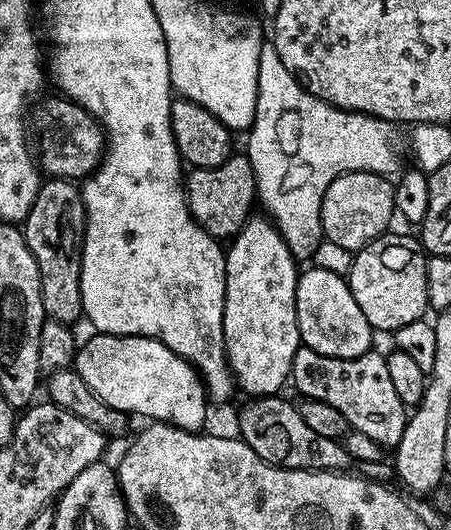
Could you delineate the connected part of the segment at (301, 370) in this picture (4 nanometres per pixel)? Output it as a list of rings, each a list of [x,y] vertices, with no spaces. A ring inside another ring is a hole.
[[[301,346],[294,354],[291,383],[296,383],[301,397],[326,402],[334,406],[334,410],[342,410],[353,417],[372,416],[375,412],[392,412],[393,429],[399,430],[404,427],[406,406],[402,398],[398,398],[398,390],[394,390],[387,359],[383,355],[379,356],[378,352],[373,350],[358,358],[338,358],[318,354]]]

